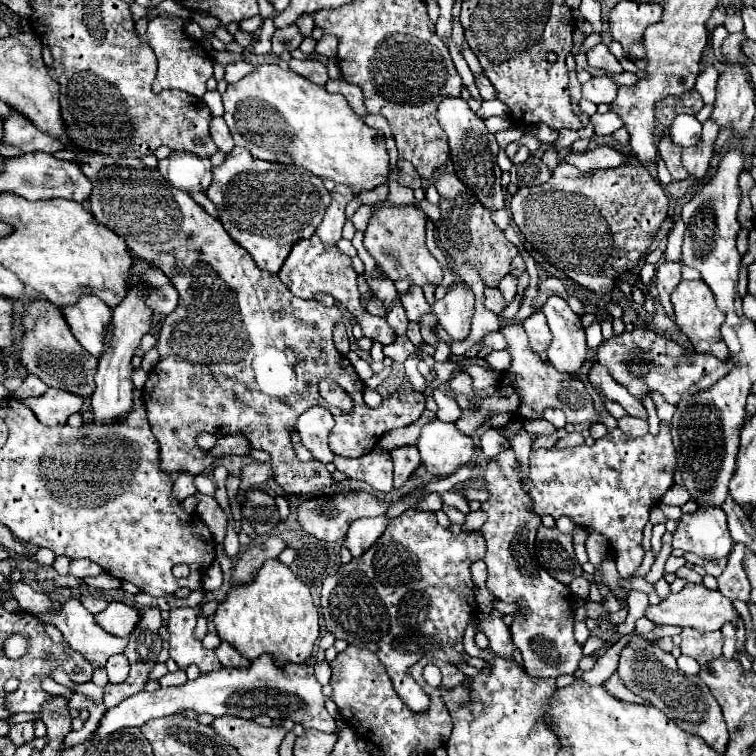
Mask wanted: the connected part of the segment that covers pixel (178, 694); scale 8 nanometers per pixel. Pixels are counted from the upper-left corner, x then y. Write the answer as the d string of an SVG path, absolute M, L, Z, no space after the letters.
M265 653L245 669L223 667L219 671L199 675L197 679L177 687L131 695L105 713L93 739L103 739L109 733L119 731L123 727L139 727L149 719L173 715L179 709L193 709L197 713L209 713L213 717L235 715L243 719L255 719L259 715L267 715L271 719L291 719L293 723L301 723L305 729L313 727L325 733L335 731L335 721L325 709L325 695L321 691L321 683L315 679L313 665L287 663L279 667L275 665L275 659L269 653Z

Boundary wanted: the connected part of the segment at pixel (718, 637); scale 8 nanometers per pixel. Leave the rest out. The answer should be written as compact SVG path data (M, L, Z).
M689 627L681 631L681 653L693 657L699 665L705 665L721 657L721 647L723 647L721 631L701 633Z

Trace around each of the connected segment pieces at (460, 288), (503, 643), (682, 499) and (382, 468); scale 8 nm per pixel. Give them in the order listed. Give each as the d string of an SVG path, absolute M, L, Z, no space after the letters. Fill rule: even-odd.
M455 281L451 283L445 297L431 305L431 309L435 309L439 315L439 325L445 327L445 331L453 341L461 341L469 335L473 303L475 297L469 285L463 281Z
M493 617L491 621L485 621L481 631L487 635L489 647L491 647L497 655L513 655L515 645L513 645L513 641L511 641L509 627L507 627L499 617Z
M673 485L673 487L663 495L661 501L663 501L665 505L677 505L677 507L681 507L681 505L685 505L685 503L689 501L689 493L683 491L681 485Z
M371 451L357 459L335 455L333 465L337 471L349 475L351 479L369 483L379 493L389 493L393 489L393 463L389 453Z

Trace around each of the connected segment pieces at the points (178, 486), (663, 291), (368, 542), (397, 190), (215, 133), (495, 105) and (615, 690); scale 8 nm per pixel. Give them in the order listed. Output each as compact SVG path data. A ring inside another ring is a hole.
M181 471L181 475L179 475L179 479L175 481L175 485L173 485L173 497L177 499L177 501L183 501L187 495L191 495L191 493L195 493L197 489L195 489L195 485L193 485L193 477L191 477L191 473L183 473Z
M665 261L663 265L657 267L657 293L659 293L659 301L665 307L665 311L673 317L673 307L669 301L669 295L673 293L673 289L679 285L681 281L681 267L683 261Z
M385 515L373 519L357 519L355 523L351 523L345 535L345 547L351 551L353 557L363 555L363 551L367 551L367 547L371 547L383 535L387 525L389 525L389 517Z
M391 181L391 183L389 183L389 201L397 203L397 205L409 205L409 203L415 201L415 197L413 197L413 189L403 187L403 185Z
M213 117L211 121L211 139L223 153L231 153L233 149L233 137L227 129L227 123L223 117Z
M483 101L477 115L481 119L487 119L491 115L509 115L509 107L505 103L501 103L501 101Z
M613 673L603 685L605 685L607 691L611 691L611 695L615 695L617 699L625 699L625 701L629 701L629 703L647 703L645 699L641 699L641 697L633 695L631 691L627 691L625 685L623 685L623 681L621 681L619 675L615 675L615 673Z

